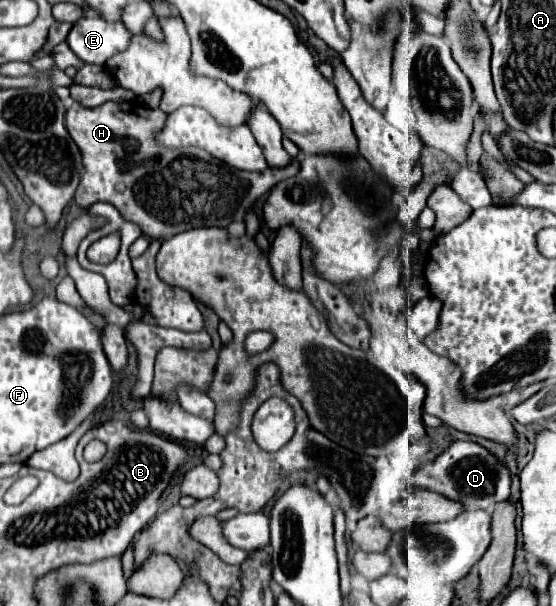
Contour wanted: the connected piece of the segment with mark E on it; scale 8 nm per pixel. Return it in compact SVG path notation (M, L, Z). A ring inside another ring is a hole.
M80 18L68 32L72 52L86 64L104 66L108 58L124 52L130 44L130 30L124 22L106 22L102 18Z

